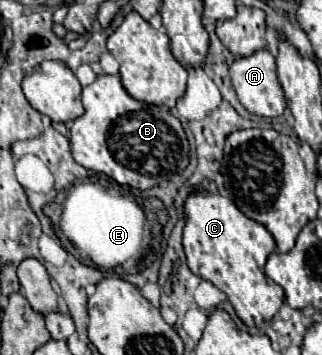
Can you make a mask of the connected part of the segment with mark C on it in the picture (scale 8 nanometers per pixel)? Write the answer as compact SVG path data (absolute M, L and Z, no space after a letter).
M200 190L186 200L184 210L188 216L184 226L184 252L190 270L222 290L234 306L236 316L248 328L260 328L270 322L286 300L282 286L272 280L268 282L264 274L264 264L276 250L272 234L258 222L244 218L244 214L232 206L232 200L220 194L206 194Z

